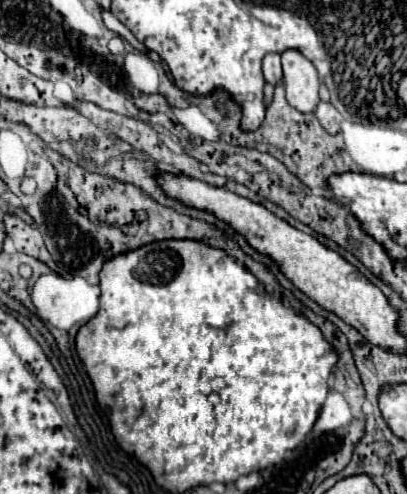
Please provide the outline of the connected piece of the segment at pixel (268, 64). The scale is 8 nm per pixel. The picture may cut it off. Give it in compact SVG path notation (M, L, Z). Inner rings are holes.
M267 55L263 61L263 75L269 85L279 85L283 81L283 69L281 69L281 57L279 55Z

